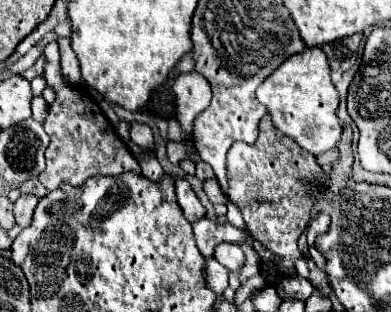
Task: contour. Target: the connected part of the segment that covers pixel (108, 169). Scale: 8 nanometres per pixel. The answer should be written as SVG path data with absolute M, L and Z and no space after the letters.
M49 43L45 47L45 79L51 89L55 89L57 97L49 105L47 119L43 123L51 143L45 151L47 167L41 171L39 181L47 191L53 191L61 185L81 185L85 179L95 175L121 175L125 171L141 173L137 159L127 149L127 145L115 133L115 127L101 113L99 105L83 91L65 81L59 71L59 47L57 43Z

